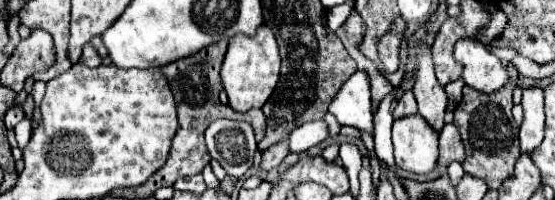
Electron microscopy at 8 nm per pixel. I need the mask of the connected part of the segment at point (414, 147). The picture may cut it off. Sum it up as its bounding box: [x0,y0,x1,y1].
[392,113,438,173]

